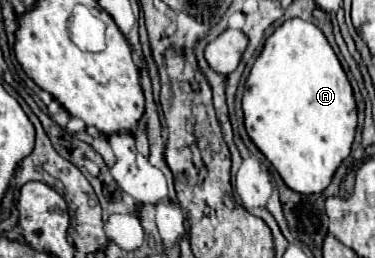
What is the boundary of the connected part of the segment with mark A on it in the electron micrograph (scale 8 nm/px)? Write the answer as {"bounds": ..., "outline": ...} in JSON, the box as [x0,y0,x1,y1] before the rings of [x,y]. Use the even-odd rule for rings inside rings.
{"bounds":[241,20,357,194],"outline":[[[285,20],[265,40],[265,46],[251,66],[249,78],[245,82],[241,108],[245,130],[253,144],[273,164],[283,182],[299,194],[323,192],[329,186],[333,172],[351,152],[357,128],[357,104],[353,98],[353,90],[327,38],[315,24],[307,20]]]}

